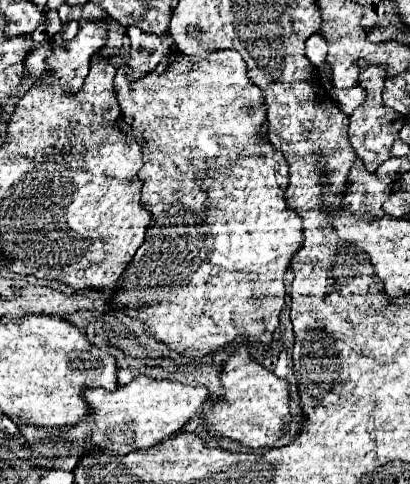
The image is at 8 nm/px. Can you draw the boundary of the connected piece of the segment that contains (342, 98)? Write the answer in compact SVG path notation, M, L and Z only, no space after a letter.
M351 87L351 89L333 89L329 91L331 99L337 103L337 107L349 115L351 111L355 111L363 99L365 99L365 91L361 91L361 87Z

